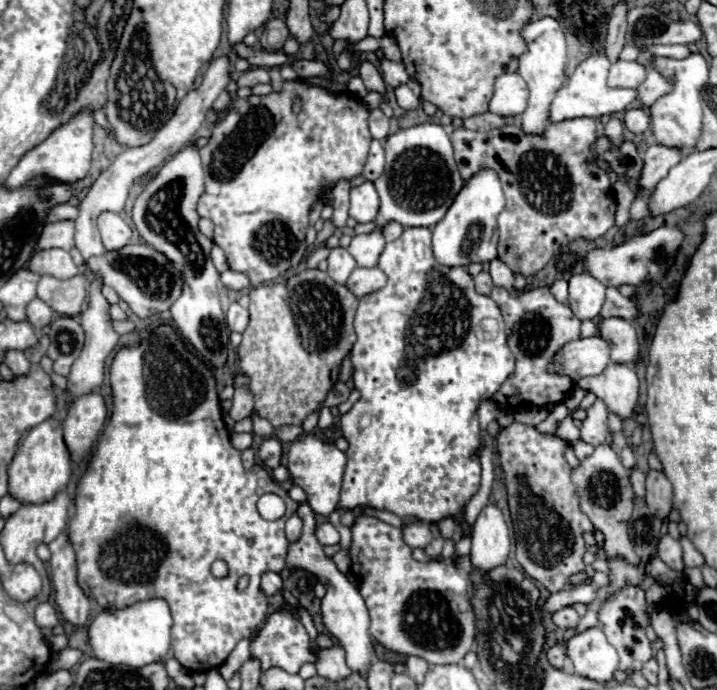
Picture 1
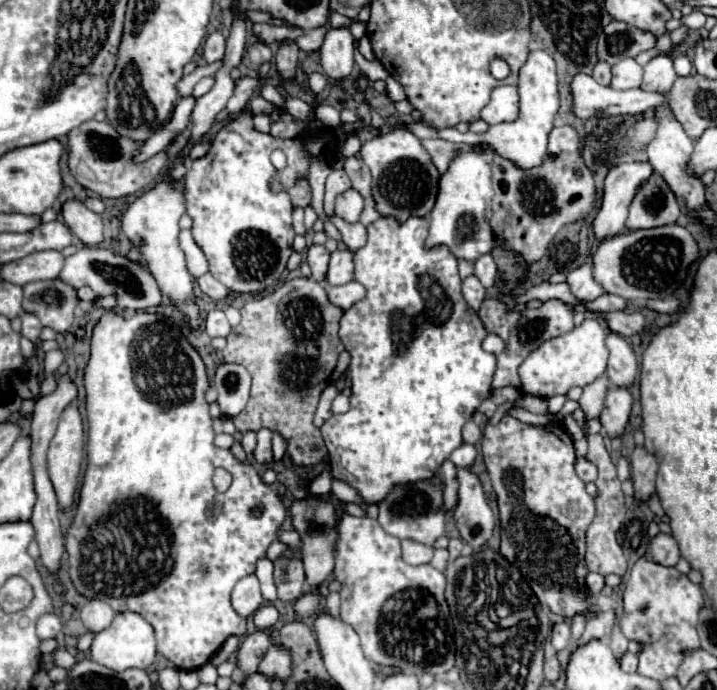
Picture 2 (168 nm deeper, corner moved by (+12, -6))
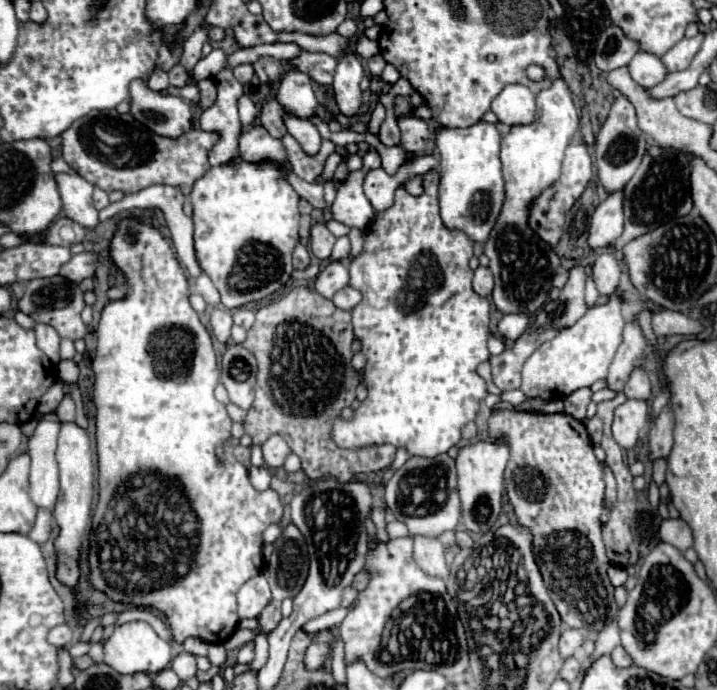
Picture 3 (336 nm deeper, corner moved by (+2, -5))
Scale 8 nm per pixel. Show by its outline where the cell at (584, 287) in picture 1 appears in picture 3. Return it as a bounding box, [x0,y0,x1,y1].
[592,254,622,298]

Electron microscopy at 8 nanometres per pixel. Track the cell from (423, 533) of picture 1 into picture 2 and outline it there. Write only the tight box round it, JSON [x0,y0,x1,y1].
[402,539,434,565]

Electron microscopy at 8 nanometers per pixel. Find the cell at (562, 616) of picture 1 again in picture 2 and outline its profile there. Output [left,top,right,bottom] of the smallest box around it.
[552,623,570,651]

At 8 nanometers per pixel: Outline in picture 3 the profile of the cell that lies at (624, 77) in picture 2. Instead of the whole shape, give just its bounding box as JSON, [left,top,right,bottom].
[628,52,666,88]

